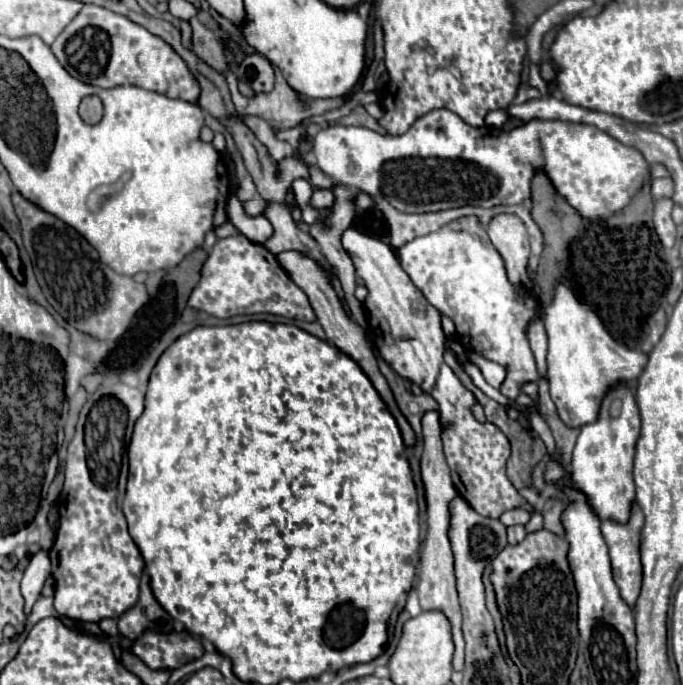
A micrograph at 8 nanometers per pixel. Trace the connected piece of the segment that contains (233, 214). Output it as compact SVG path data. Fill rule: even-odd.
M233 193L227 199L227 217L253 243L265 243L273 235L271 223L263 215L247 217L241 207L241 201Z

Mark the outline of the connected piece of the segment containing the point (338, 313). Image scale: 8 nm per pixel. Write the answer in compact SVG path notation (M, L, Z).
M283 251L283 253L277 255L277 259L279 259L281 267L289 273L289 277L293 279L293 283L295 283L297 287L301 287L303 293L309 297L309 303L311 303L311 307L313 307L313 311L315 311L315 315L317 315L317 323L319 323L319 325L323 327L323 331L327 333L329 343L333 343L333 345L339 347L343 353L347 353L351 359L355 359L355 363L359 363L359 367L361 367L361 369L365 371L365 375L371 379L373 387L377 389L377 393L381 395L381 399L387 403L391 415L395 417L395 421L397 421L397 425L399 425L399 429L401 429L401 435L403 435L403 443L405 443L407 447L413 447L413 445L417 443L417 435L415 435L415 431L411 429L409 421L407 421L407 419L403 417L403 413L399 411L399 407L397 407L397 403L395 403L395 399L393 399L393 393L391 393L391 389L389 389L385 377L383 377L381 371L379 371L377 357L375 357L375 353L373 353L369 341L365 339L363 327L347 315L347 311L345 311L345 307L343 307L343 303L341 303L337 291L335 291L335 287L333 287L333 281L331 281L333 267L323 267L321 263L317 263L315 259L303 255L301 251Z

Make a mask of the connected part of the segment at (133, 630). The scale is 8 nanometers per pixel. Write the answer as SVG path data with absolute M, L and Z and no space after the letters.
M143 575L143 579L141 579L139 601L119 617L117 625L119 625L121 637L131 639L131 641L141 637L145 631L169 633L173 629L169 613L157 603L157 599L151 593L147 575Z

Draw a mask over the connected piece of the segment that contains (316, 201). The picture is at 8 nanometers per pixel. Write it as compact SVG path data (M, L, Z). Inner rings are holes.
M325 189L315 191L313 197L311 197L311 201L309 201L309 205L311 205L313 209L329 209L333 203L335 203L333 193L331 193L331 191L325 191Z

